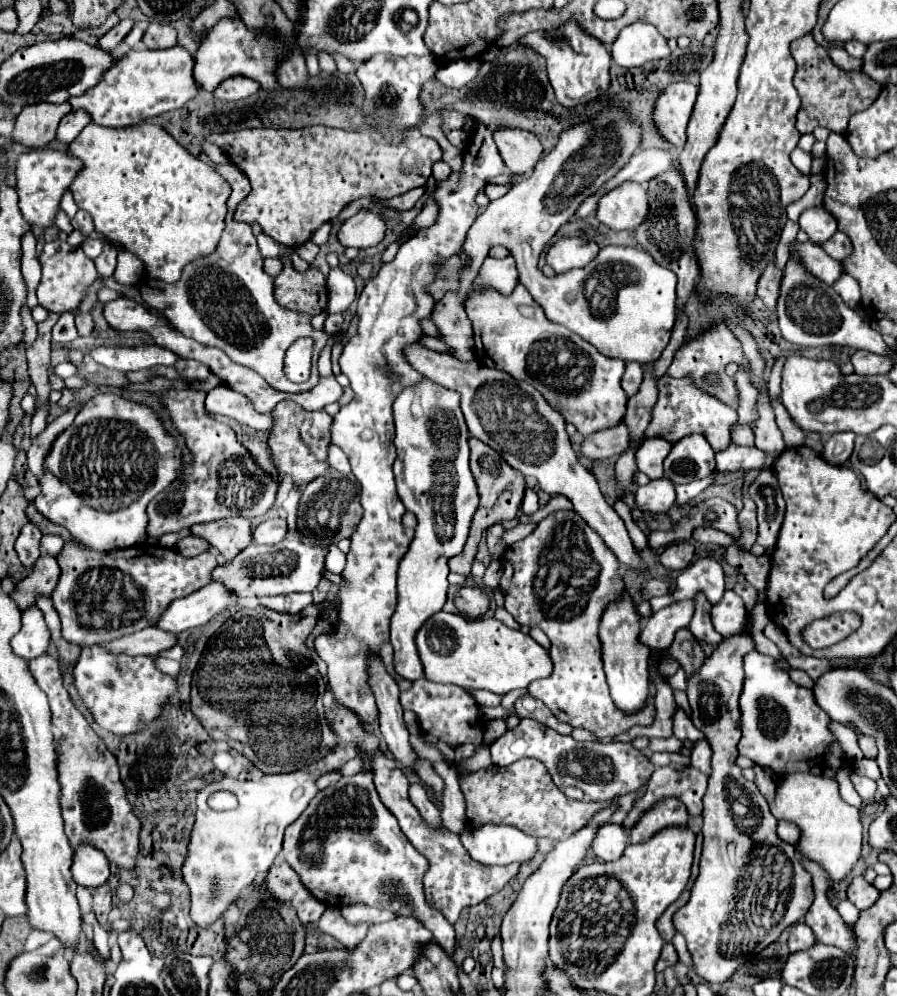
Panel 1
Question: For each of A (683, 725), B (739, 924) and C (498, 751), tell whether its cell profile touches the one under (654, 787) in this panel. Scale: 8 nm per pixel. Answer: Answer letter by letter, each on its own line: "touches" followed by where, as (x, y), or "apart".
A: apart
B: touches (707, 786)
C: touches (648, 780)

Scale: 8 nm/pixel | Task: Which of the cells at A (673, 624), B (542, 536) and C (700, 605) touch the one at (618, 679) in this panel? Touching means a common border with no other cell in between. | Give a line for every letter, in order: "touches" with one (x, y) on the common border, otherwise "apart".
A: touches (640, 642)
B: touches (604, 670)
C: apart

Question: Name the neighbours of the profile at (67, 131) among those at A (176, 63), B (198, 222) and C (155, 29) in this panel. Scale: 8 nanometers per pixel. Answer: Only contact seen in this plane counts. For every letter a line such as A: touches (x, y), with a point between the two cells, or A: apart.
A: touches (87, 112)
B: touches (78, 134)
C: apart

